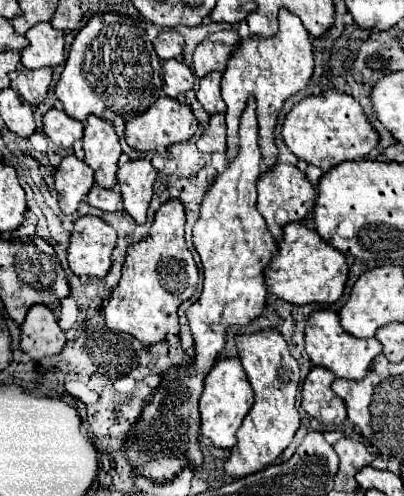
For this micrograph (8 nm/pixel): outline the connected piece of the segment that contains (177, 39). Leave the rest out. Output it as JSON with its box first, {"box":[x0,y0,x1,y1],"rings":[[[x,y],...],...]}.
{"box":[154,31,184,61],"rings":[[[162,31],[154,39],[154,49],[162,61],[172,59],[172,57],[182,57],[184,37],[178,31]]]}

